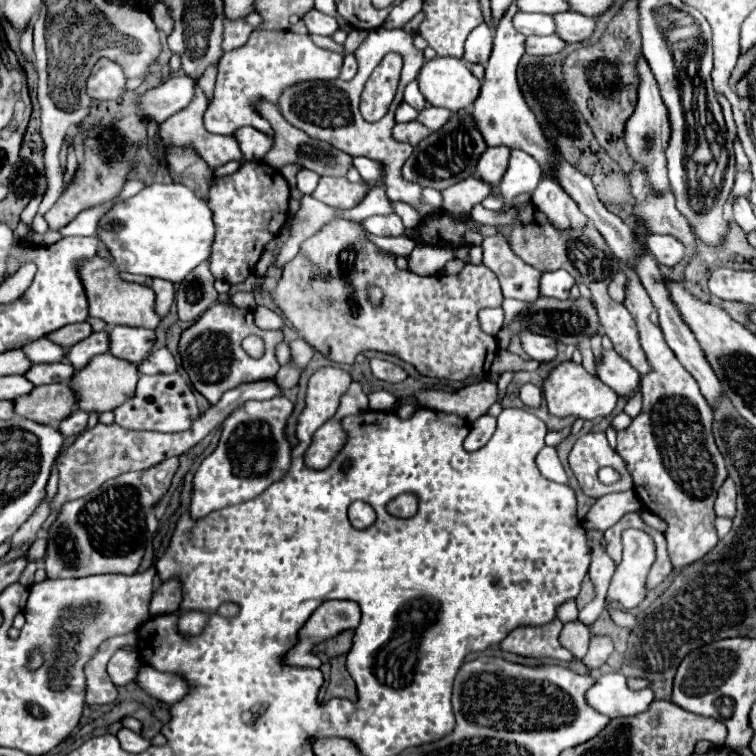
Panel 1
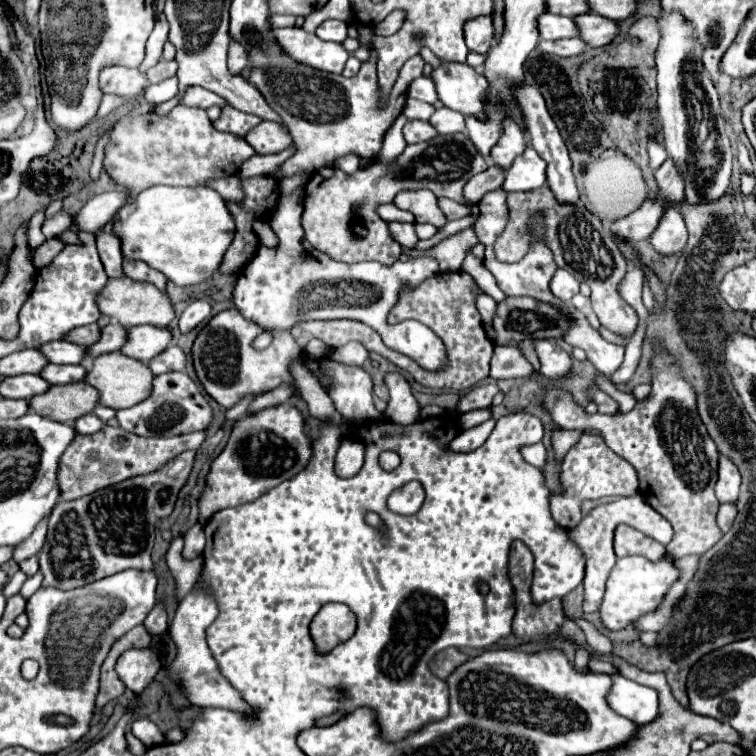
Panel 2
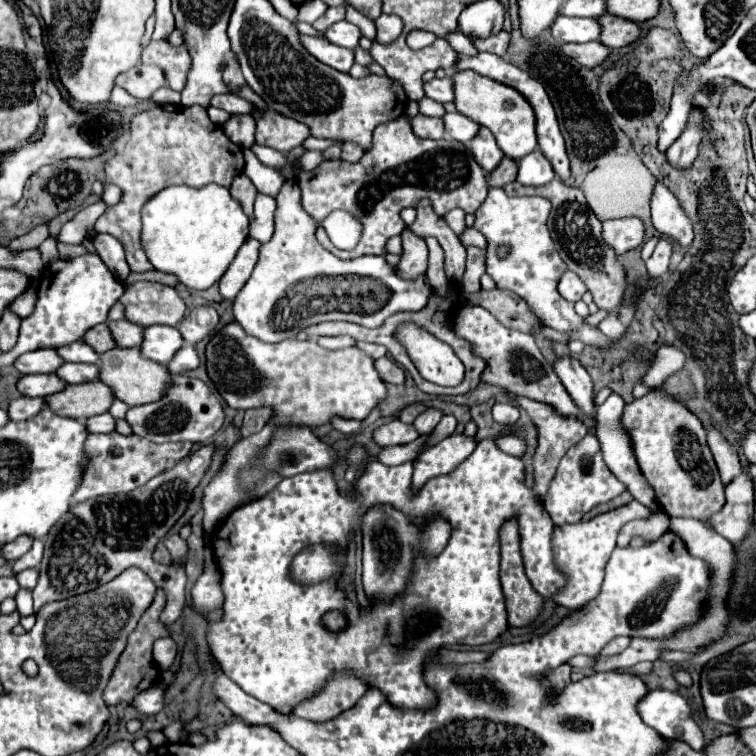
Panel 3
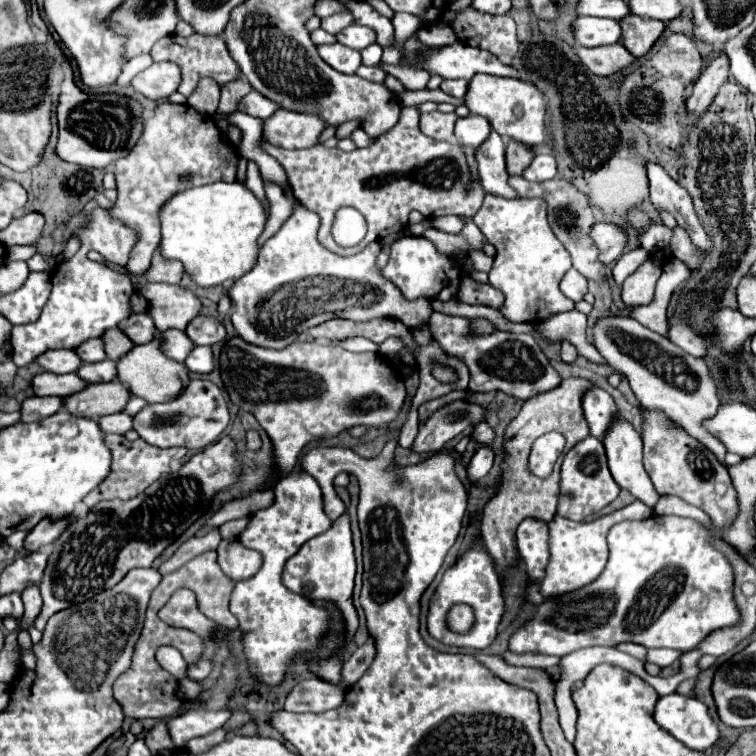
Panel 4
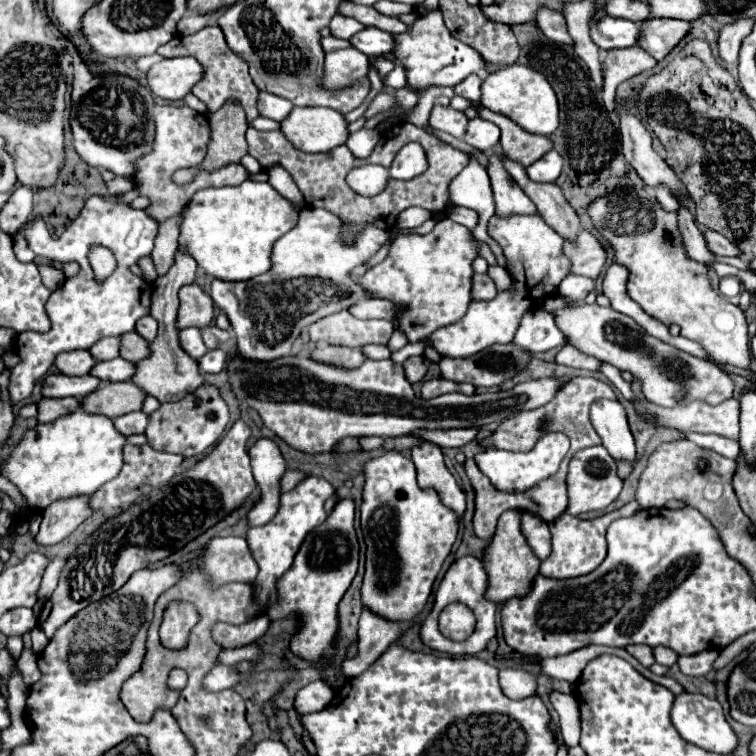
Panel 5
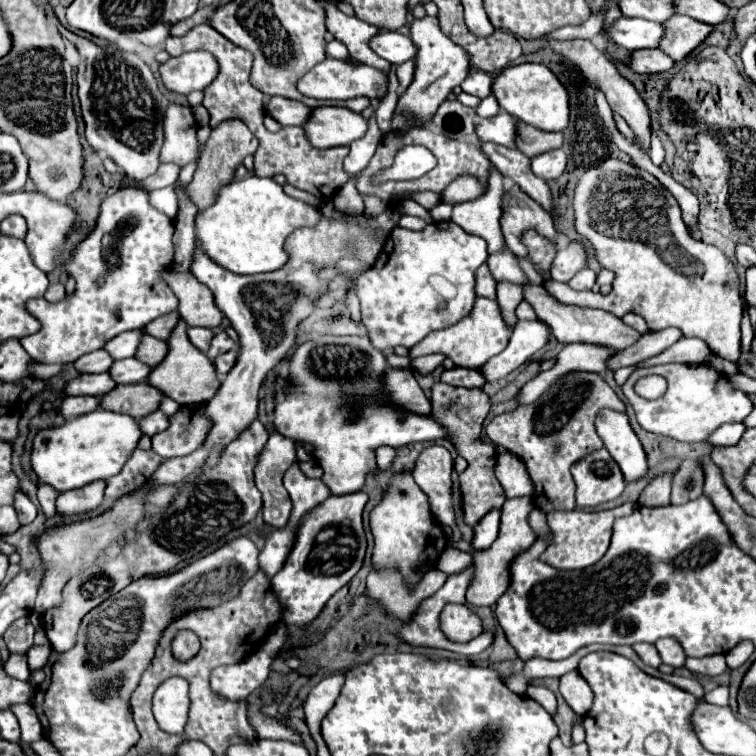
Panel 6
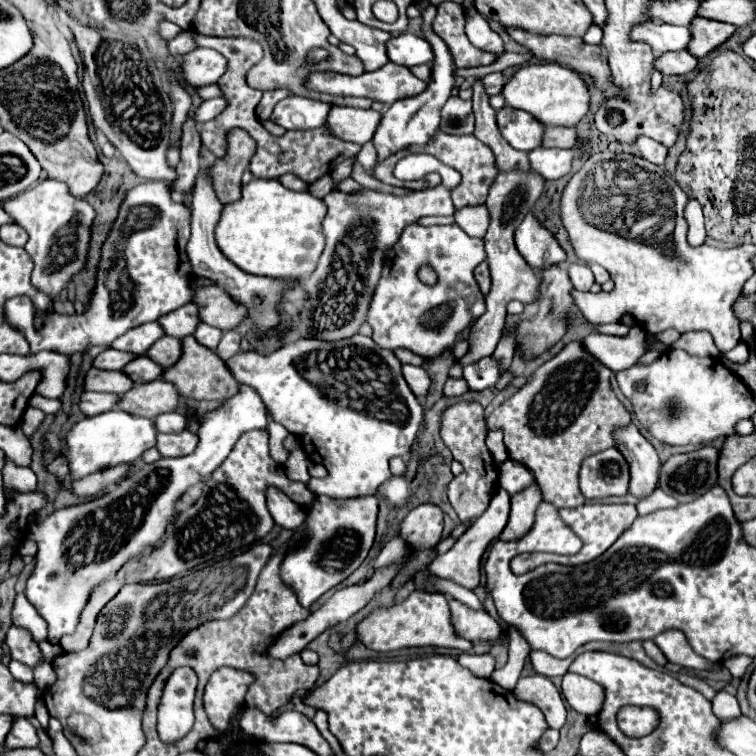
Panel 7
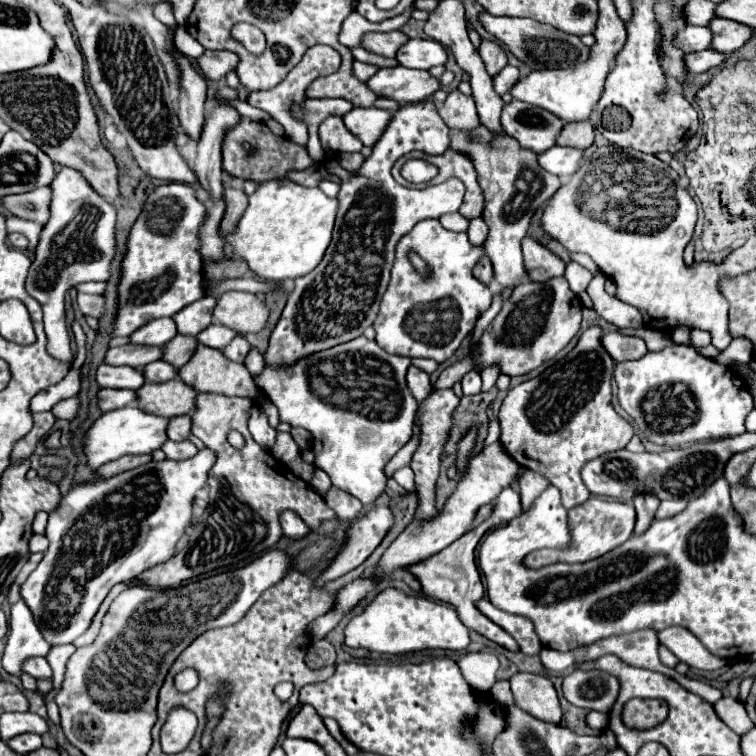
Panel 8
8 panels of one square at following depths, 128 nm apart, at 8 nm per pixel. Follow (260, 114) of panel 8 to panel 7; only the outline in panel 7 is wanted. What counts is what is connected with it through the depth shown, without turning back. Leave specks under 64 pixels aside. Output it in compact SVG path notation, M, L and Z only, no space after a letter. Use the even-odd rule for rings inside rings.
M288 96L276 104L270 120L286 130L310 130L324 124L328 110L330 104L302 96ZM214 98L214 100L204 100L198 110L194 112L194 122L196 124L204 124L208 120L212 120L214 116L218 116L222 110L224 110L224 102L222 98Z

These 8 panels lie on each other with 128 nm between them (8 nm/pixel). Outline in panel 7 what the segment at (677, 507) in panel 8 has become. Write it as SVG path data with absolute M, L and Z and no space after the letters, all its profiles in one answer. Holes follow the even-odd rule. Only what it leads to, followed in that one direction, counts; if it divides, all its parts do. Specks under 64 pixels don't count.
M656 488L656 492L652 492L652 496L646 496L644 500L640 500L640 502L636 504L638 514L650 514L650 512L654 512L654 510L674 508L674 506L678 506L678 502L676 502L672 496L668 496L662 488Z

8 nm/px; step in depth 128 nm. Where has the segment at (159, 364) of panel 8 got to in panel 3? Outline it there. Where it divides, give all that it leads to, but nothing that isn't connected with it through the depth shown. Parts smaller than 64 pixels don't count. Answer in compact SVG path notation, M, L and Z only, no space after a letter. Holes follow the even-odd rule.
M62 364L56 370L56 376L62 378L66 384L92 382L98 378L98 366L94 366L94 364Z

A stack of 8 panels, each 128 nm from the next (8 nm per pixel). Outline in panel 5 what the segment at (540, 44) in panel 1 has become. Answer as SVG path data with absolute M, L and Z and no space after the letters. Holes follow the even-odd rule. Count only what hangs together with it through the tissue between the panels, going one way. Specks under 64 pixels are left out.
M640 46L632 48L614 48L608 50L602 62L602 74L604 74L604 106L606 110L614 110L614 92L616 86L644 70L650 70L656 66L656 60L648 56Z

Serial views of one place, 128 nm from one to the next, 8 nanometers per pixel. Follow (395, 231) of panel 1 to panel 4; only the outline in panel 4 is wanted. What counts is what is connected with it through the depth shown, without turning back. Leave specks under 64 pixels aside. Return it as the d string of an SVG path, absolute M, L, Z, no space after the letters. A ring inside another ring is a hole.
M402 236L390 248L390 260L382 274L392 280L406 298L438 298L438 300L454 300L460 284L460 270L456 268L456 260L436 252L434 244L422 236Z

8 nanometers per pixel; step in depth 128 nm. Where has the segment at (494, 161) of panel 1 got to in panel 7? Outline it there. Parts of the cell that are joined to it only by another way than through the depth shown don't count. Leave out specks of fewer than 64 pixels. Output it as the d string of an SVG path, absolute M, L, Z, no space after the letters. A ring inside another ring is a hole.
M556 62L528 64L514 72L514 76L504 84L502 96L510 108L520 108L530 112L544 126L576 126L588 112L588 88L584 80L570 72L566 76L566 68Z

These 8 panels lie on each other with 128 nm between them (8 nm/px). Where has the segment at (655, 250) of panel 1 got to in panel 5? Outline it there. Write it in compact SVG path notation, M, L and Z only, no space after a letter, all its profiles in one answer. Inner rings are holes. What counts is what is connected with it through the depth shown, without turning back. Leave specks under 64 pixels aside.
M628 112L622 114L622 146L626 160L630 162L630 166L634 166L648 188L654 190L660 184L668 186L672 196L678 198L692 216L696 216L696 204L690 202L688 190L676 178L672 168L668 168L668 164L652 150L652 136L644 128L640 118ZM704 230L702 236L704 236L710 252L716 256L738 256L740 254L738 246L734 246L730 240L726 240L722 234L718 234L714 230Z

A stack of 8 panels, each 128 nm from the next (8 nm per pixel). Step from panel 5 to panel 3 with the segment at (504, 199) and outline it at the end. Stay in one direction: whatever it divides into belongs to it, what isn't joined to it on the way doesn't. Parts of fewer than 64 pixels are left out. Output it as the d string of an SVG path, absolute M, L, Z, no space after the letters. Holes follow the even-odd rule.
M480 126L480 132L476 134L476 138L470 140L470 148L474 152L476 162L482 166L484 172L492 172L498 166L498 162L504 158L502 150L496 144L496 138L484 126Z

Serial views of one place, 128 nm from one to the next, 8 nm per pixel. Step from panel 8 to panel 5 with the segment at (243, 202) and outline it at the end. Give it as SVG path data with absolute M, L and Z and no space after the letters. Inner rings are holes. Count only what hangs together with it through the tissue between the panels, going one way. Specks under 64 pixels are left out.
M228 100L224 102L224 108L212 112L210 116L210 136L212 142L208 146L208 154L202 162L204 170L216 170L220 166L226 166L230 162L240 162L240 158L246 154L246 116L244 116L244 108L240 108L240 104L228 104ZM180 214L162 222L158 228L158 236L154 240L154 250L152 250L152 260L154 260L158 276L164 276L176 260L178 224L180 224Z

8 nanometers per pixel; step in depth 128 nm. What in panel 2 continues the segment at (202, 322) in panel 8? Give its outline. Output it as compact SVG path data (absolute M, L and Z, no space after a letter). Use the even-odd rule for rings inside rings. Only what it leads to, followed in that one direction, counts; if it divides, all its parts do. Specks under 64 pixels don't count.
M110 322L106 328L102 328L100 340L96 344L92 344L92 346L86 346L88 348L88 356L96 358L100 354L120 350L120 346L124 344L124 340L126 340L126 328L122 328L116 322Z

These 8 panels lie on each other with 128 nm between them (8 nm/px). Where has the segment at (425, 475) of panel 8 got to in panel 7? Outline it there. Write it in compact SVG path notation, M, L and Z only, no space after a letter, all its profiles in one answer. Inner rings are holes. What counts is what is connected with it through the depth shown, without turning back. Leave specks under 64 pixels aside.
M448 378L446 386L444 386L446 396L462 396L466 392L468 392L468 384L464 378ZM436 504L416 506L402 522L400 538L412 548L434 548L442 538L444 512Z

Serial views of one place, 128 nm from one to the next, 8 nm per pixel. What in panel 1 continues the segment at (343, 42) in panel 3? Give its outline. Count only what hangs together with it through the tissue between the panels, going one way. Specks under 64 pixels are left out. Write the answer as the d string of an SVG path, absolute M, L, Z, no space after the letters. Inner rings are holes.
M312 8L312 12L306 12L300 18L310 34L320 34L320 36L332 36L338 30L338 20L334 16L322 14L320 10Z

